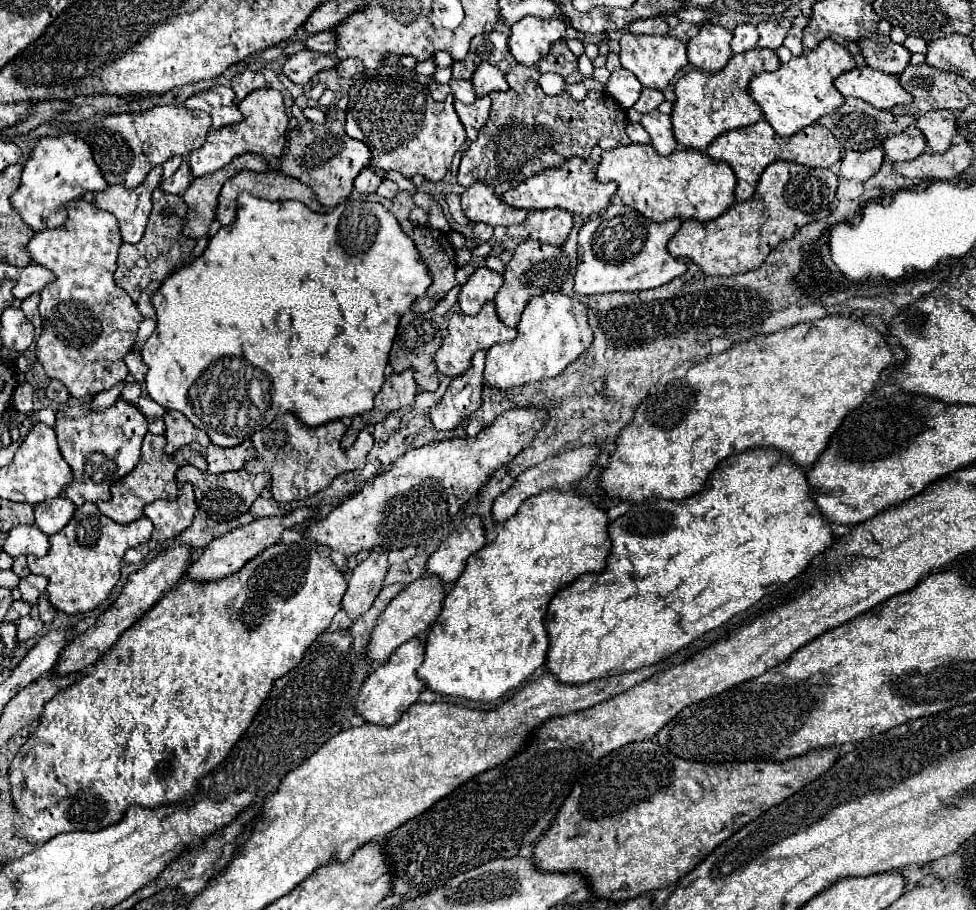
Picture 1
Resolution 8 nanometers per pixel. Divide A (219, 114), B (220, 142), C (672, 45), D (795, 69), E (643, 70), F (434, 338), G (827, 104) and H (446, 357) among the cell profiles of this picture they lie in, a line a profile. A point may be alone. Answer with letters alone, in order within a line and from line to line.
A
B
C E
D G
F
H

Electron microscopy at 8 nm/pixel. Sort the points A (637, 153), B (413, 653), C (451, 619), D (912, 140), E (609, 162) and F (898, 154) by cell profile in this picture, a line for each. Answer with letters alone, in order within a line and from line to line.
A E
B
C
D F

